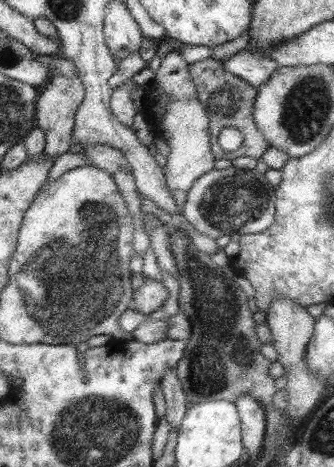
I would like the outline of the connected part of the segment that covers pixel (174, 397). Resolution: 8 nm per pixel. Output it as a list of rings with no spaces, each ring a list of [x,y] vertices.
[[[174,367],[167,369],[159,382],[166,403],[166,421],[170,428],[180,429],[182,418],[186,414],[188,401],[185,399],[181,385],[177,379],[177,372]]]

